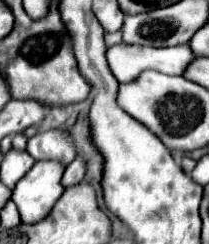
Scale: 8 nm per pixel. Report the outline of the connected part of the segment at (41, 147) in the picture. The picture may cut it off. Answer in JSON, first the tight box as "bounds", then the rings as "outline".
{"bounds":[27,129,77,165],"outline":[[[61,129],[37,133],[35,137],[29,139],[27,151],[37,161],[59,159],[63,165],[69,165],[77,157],[77,147],[75,147],[73,135],[69,135],[67,131],[61,131]]]}

